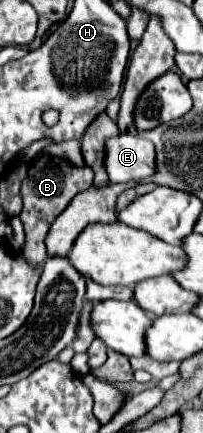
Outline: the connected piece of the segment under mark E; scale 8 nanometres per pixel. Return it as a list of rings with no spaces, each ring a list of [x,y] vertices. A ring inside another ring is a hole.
[[[116,135],[106,141],[104,165],[112,183],[150,179],[156,173],[154,143],[138,135]]]

